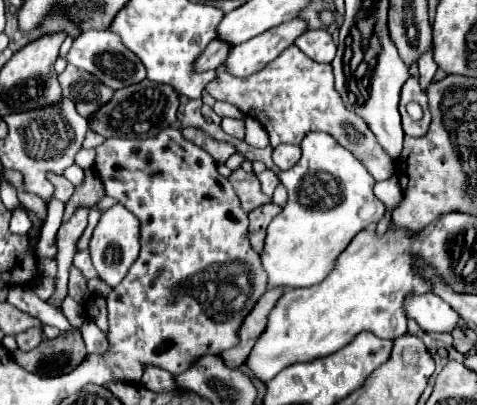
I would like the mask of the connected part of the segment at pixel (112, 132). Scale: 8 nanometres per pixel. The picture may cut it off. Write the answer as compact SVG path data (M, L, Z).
M142 80L138 84L126 86L124 90L116 90L112 100L106 102L92 118L88 118L90 130L96 134L102 134L104 138L120 136L120 138L148 138L158 134L164 126L172 126L176 120L178 110L178 98L176 90L166 84L158 84L152 80Z

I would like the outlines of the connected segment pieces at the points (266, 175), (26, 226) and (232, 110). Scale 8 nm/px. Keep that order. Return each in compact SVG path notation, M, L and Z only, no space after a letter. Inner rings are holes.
M264 170L262 174L258 174L258 180L260 180L260 184L262 184L262 192L264 192L266 196L270 196L270 198L272 198L274 188L280 184L278 176L276 176L272 170Z
M14 208L12 210L12 220L10 220L10 230L14 234L26 234L32 228L32 222L28 218L28 212L24 208Z
M216 102L214 104L214 112L218 114L218 116L230 116L230 118L246 118L246 114L244 112L240 112L234 104L228 104L228 102Z

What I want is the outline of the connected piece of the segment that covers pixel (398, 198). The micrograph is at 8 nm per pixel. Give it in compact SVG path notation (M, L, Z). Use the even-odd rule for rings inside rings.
M392 176L392 178L384 180L384 182L376 182L374 194L376 194L376 198L380 198L384 202L388 212L394 210L402 202L402 190L398 186L398 178L396 176Z

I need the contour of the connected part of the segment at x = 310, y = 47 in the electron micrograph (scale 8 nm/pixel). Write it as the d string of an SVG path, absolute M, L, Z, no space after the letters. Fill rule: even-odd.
M308 30L300 34L294 44L316 62L332 62L332 58L336 56L336 44L332 42L328 30Z

